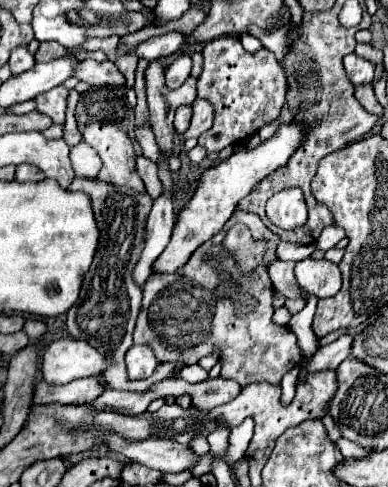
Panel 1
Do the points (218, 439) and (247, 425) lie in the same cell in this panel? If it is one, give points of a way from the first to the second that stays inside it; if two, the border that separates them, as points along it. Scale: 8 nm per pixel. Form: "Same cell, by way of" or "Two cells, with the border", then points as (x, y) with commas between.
Two cells, with the border (220, 456), (224, 455), (227, 452), (229, 446), (228, 438), (230, 436), (231, 428)

